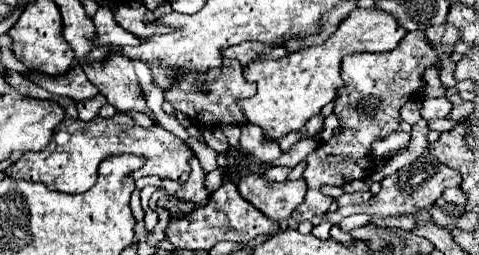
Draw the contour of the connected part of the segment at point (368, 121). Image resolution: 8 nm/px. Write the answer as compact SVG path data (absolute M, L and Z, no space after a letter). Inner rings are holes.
M422 30L416 32L408 32L404 36L404 40L400 42L400 46L392 52L380 52L380 54L352 54L346 56L342 60L342 78L346 82L344 88L340 88L340 96L336 96L334 100L334 114L338 116L340 122L340 134L330 138L328 142L322 142L312 154L308 154L306 158L306 172L304 172L304 180L306 180L308 189L303 202L292 213L292 217L301 223L310 220L314 216L324 214L332 203L332 198L325 196L321 192L322 184L332 184L332 186L344 186L346 182L352 180L366 180L366 176L372 172L372 160L370 160L370 152L372 152L372 144L376 140L384 140L386 136L390 136L392 132L400 130L400 110L402 106L416 94L425 85L422 76L426 67L439 62L441 72L443 74L443 84L447 87L454 87L457 83L454 78L454 70L456 64L452 61L449 54L439 54L428 42L426 34Z

